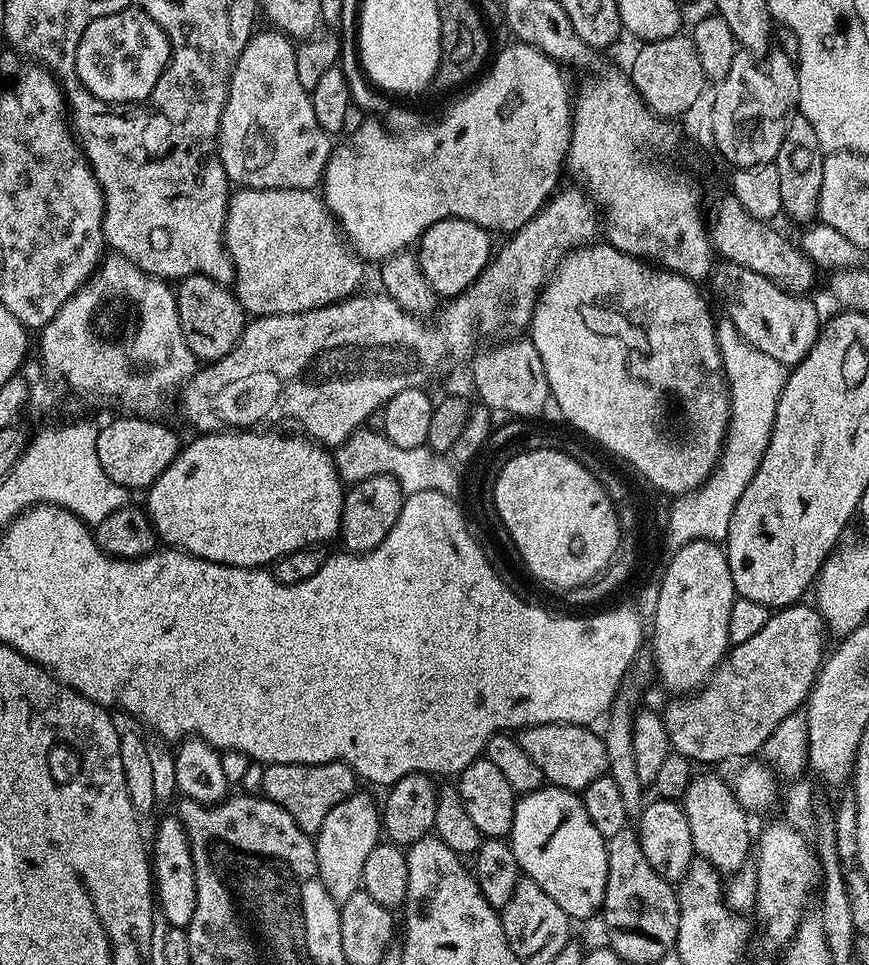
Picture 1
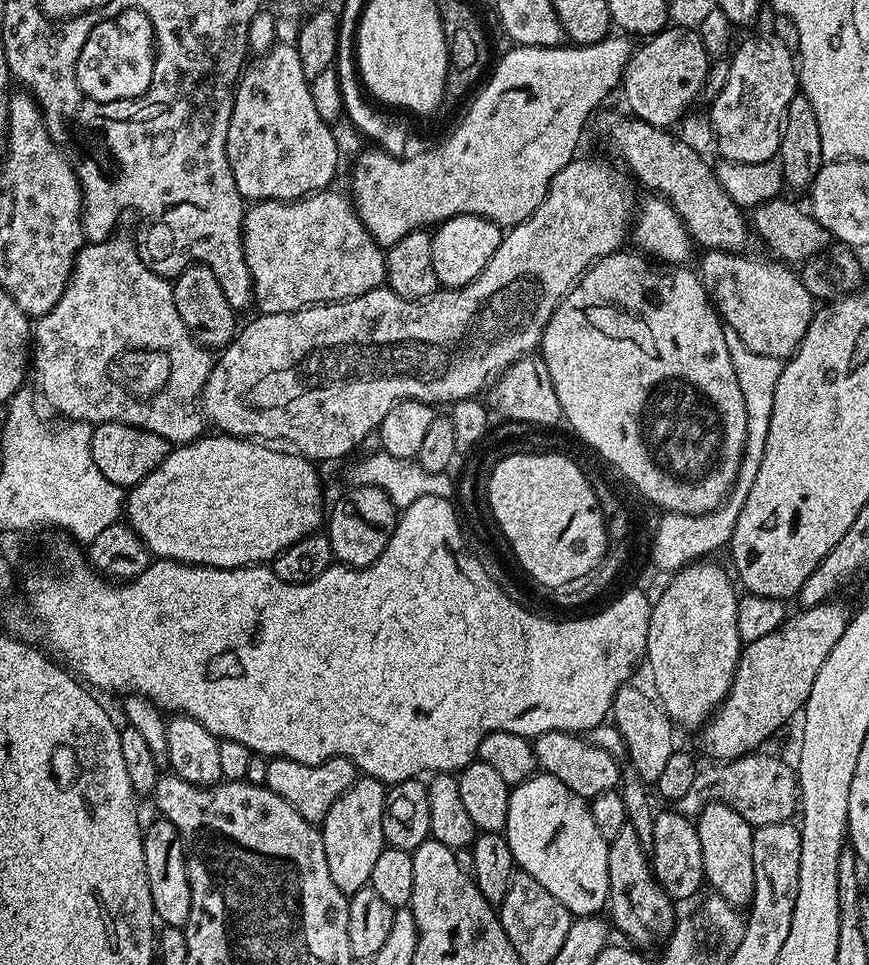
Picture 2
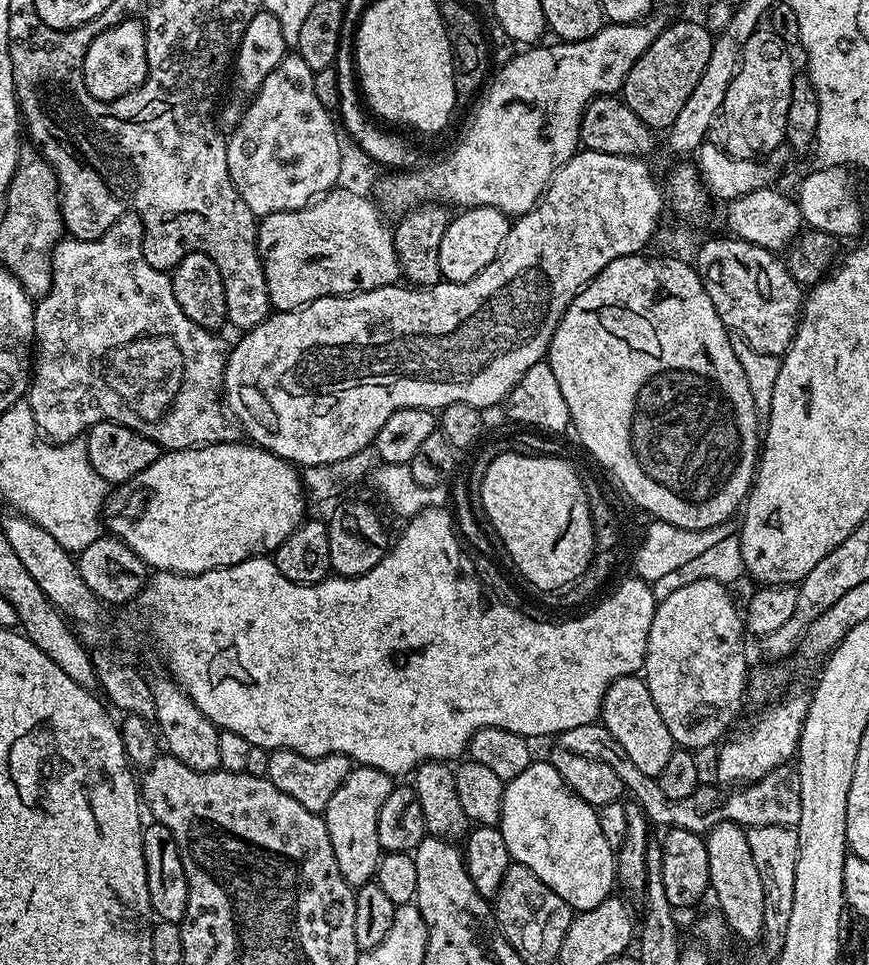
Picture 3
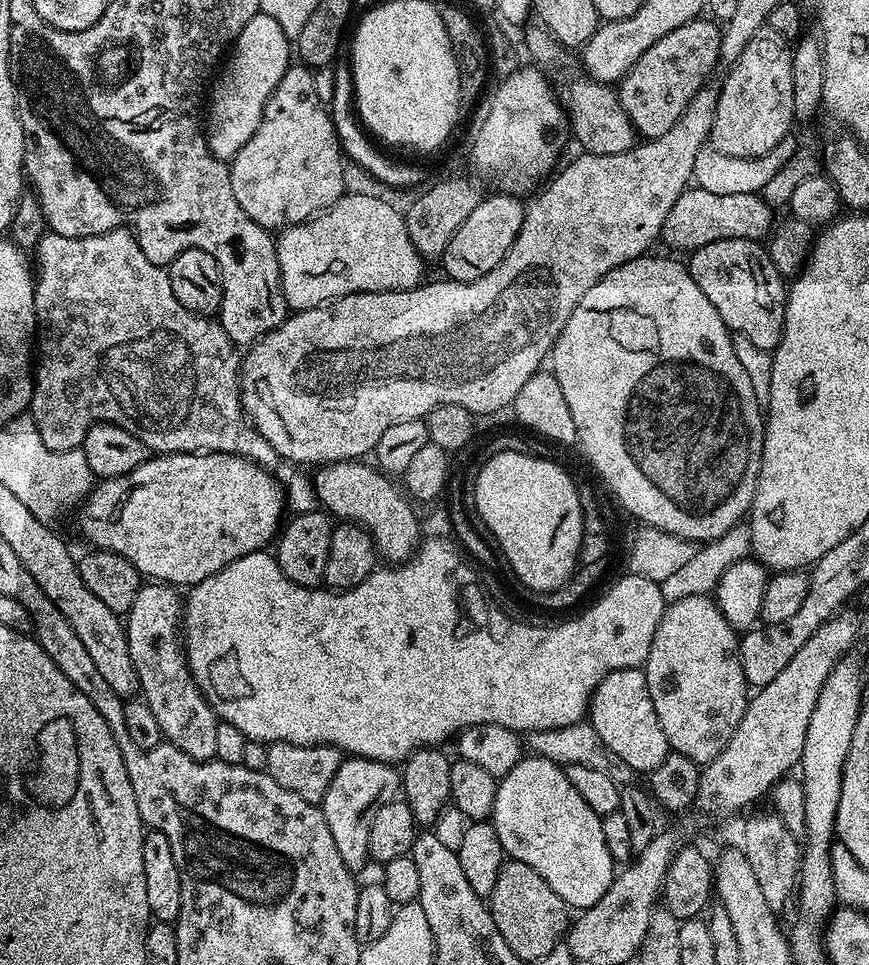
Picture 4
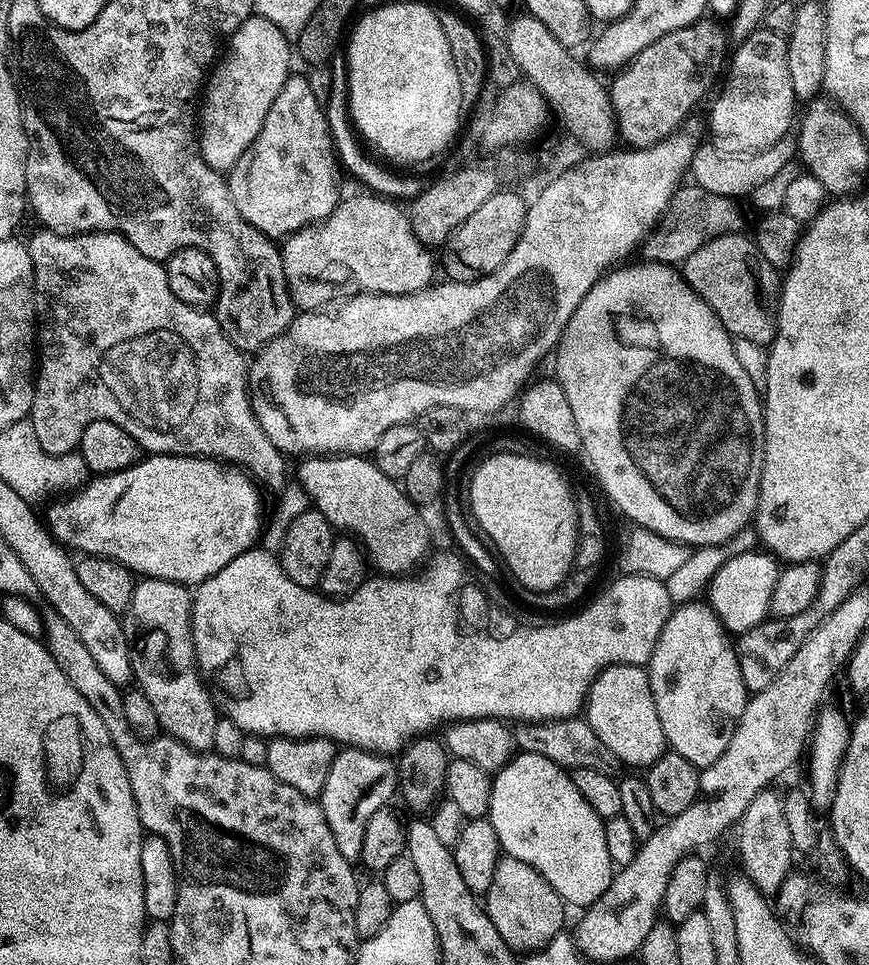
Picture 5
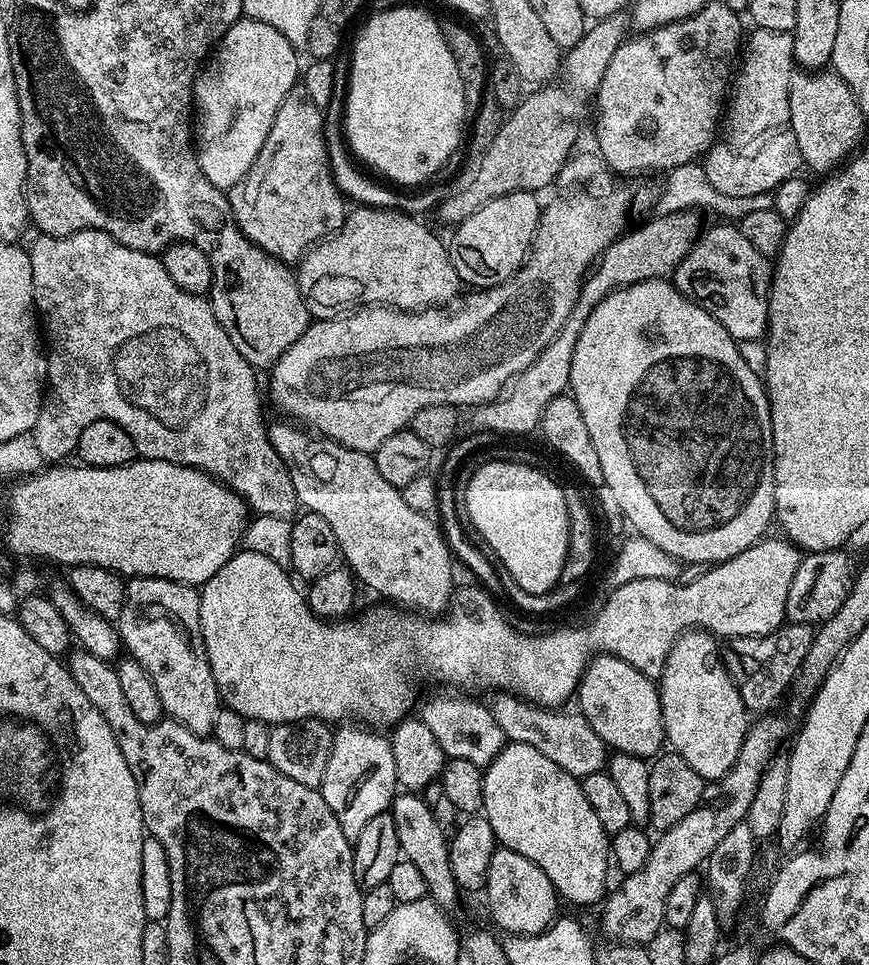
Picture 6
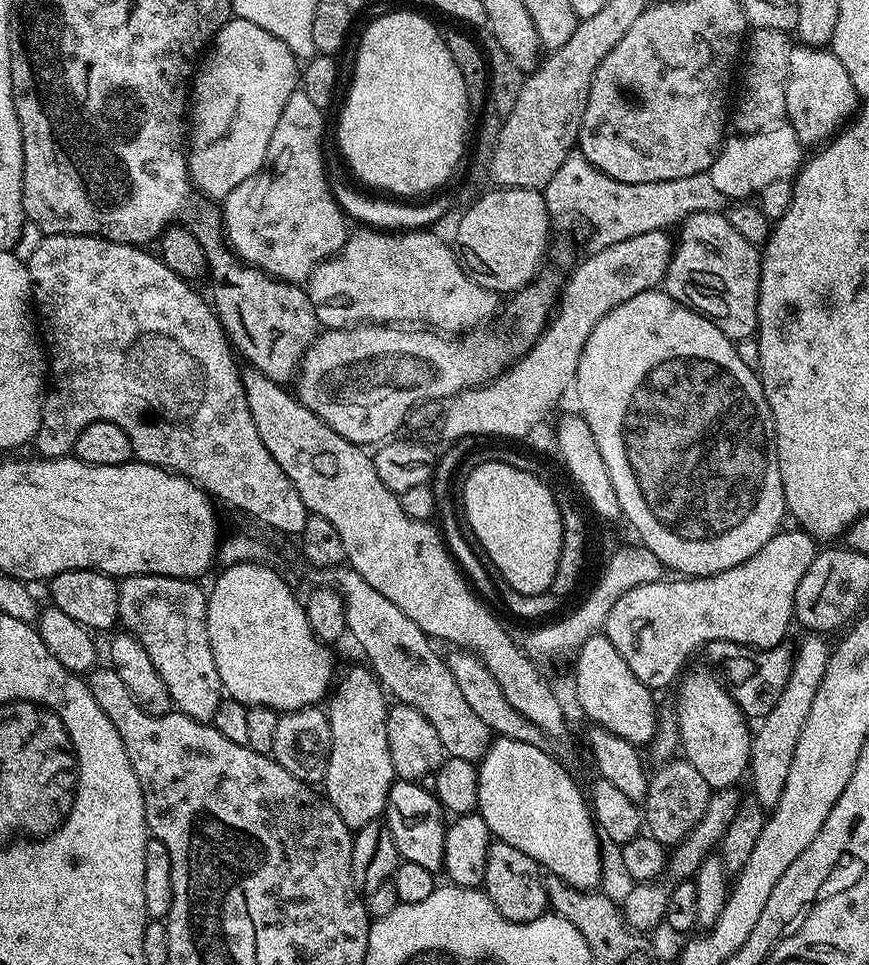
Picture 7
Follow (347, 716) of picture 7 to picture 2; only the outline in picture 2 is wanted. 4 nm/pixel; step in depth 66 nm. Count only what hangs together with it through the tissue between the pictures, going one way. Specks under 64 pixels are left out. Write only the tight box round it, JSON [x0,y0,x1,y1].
[319,775,388,894]

